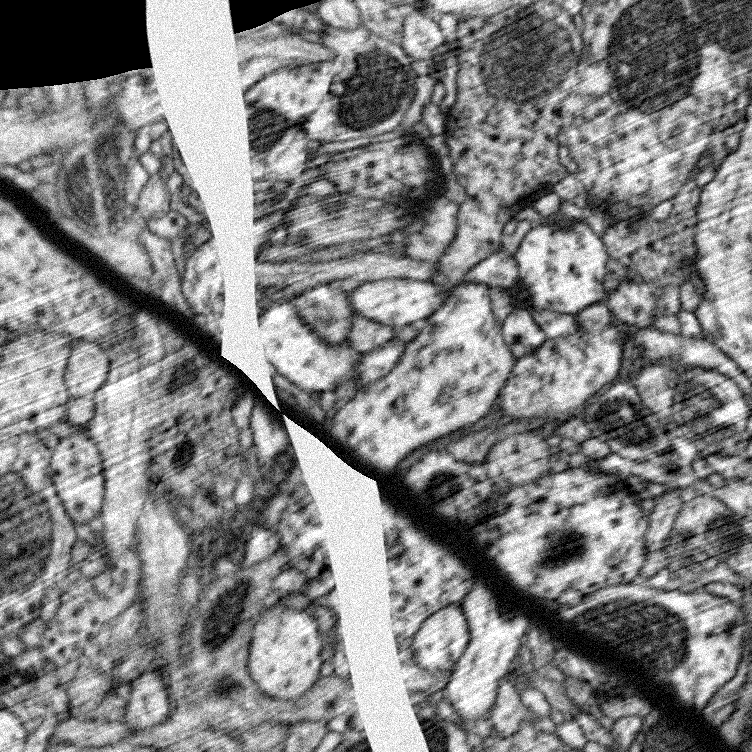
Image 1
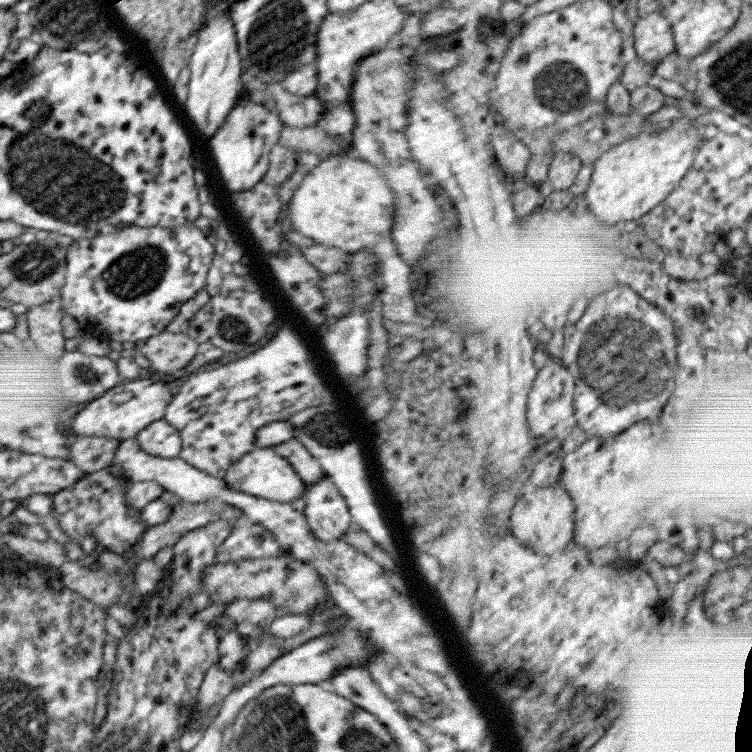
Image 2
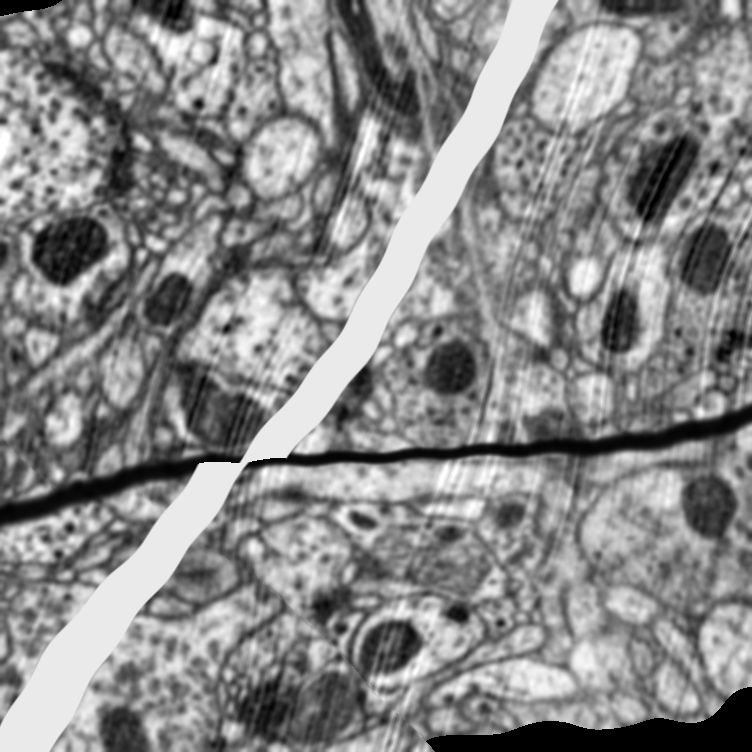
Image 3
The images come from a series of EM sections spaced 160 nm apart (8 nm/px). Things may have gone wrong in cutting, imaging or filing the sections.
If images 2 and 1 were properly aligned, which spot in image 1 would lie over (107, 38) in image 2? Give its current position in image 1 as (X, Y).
(644, 722)

